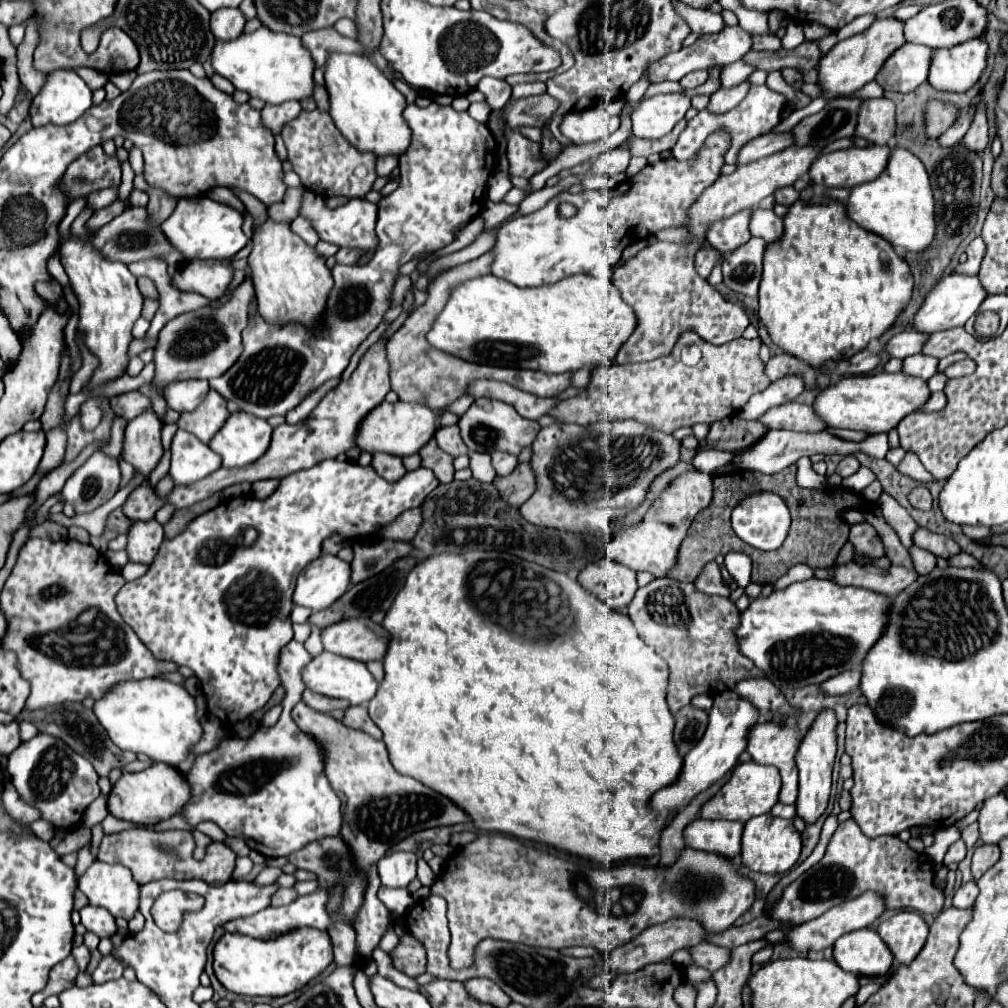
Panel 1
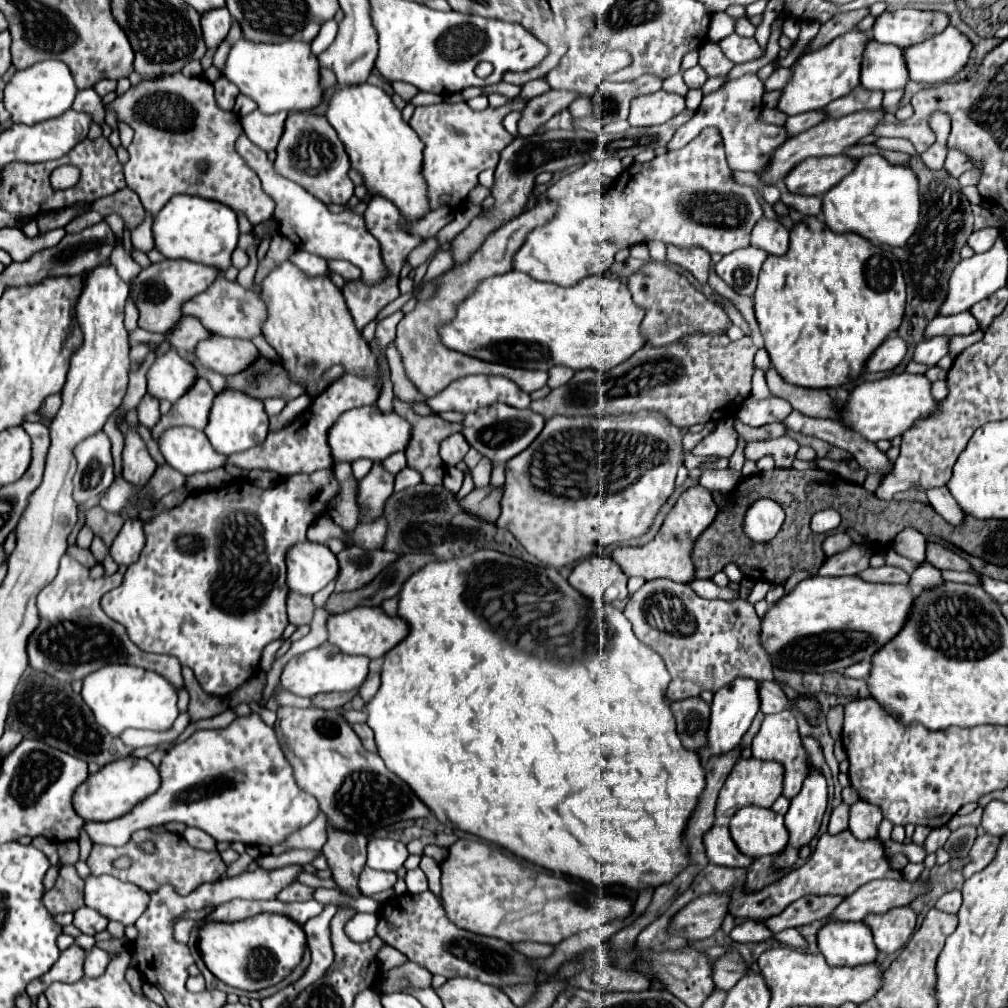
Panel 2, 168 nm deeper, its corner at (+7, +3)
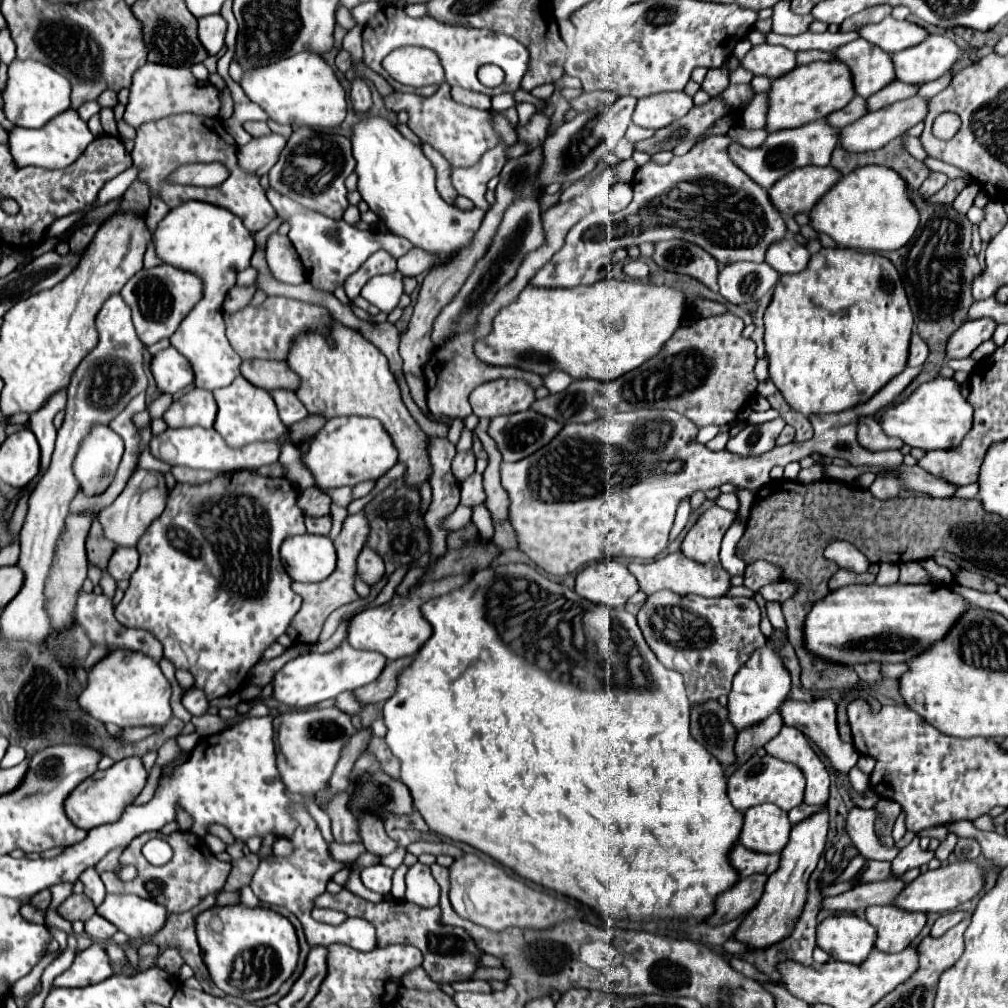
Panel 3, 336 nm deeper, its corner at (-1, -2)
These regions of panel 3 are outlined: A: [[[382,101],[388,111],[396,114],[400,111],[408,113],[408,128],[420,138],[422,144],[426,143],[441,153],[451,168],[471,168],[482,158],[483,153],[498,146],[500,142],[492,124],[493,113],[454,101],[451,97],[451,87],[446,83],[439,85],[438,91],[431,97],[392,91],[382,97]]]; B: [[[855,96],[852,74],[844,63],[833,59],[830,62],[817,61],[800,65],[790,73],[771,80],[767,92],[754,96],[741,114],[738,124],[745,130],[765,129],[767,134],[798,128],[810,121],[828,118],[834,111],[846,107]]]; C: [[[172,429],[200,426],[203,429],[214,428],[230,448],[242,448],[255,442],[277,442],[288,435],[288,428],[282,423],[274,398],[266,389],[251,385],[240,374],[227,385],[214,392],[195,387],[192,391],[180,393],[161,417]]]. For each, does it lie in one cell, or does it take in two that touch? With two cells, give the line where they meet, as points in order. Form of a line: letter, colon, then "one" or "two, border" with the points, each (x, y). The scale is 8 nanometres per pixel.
A: one
B: two, border (767, 92), (767, 109), (763, 128)
C: two, border (213, 392), (216, 404), (213, 427)

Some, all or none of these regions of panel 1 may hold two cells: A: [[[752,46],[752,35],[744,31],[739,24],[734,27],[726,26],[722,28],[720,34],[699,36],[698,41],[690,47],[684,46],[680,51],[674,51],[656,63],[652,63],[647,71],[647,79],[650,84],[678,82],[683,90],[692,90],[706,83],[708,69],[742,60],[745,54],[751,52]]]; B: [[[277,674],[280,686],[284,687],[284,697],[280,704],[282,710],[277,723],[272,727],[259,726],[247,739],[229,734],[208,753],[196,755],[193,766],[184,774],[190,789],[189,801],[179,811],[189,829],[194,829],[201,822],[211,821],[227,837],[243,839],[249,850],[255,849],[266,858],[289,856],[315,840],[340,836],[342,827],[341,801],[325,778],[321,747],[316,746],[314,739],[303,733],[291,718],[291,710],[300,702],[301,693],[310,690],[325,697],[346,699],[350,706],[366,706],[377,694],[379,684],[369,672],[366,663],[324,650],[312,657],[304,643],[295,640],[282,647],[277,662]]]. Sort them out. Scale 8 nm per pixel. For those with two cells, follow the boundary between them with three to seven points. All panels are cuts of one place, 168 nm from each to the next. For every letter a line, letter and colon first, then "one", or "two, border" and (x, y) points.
A: two, border (707, 70), (693, 70), (677, 81)
B: two, border (312, 657), (300, 669), (301, 681), (306, 689)

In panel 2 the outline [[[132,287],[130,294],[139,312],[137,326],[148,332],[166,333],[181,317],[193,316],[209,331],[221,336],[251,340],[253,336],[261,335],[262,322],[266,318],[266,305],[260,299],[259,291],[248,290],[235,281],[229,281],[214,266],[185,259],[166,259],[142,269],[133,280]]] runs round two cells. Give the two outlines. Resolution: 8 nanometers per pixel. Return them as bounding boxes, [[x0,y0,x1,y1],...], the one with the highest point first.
[[130,259,219,333],[181,273,266,340]]

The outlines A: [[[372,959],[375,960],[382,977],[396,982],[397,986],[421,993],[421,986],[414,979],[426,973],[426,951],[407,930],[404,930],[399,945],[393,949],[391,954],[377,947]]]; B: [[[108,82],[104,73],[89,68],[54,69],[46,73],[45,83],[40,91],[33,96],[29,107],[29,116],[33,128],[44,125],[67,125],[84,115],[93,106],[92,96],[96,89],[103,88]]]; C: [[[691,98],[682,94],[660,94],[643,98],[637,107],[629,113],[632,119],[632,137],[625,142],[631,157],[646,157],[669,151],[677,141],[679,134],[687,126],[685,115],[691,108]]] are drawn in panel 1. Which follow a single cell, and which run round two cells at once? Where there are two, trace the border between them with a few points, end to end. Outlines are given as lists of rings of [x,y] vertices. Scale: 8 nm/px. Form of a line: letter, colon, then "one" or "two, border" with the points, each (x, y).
A: two, border (390, 954), (392, 964), (413, 979)
B: two, border (74, 69), (82, 80), (92, 90)
C: two, border (683, 117), (668, 133), (658, 138), (632, 136)

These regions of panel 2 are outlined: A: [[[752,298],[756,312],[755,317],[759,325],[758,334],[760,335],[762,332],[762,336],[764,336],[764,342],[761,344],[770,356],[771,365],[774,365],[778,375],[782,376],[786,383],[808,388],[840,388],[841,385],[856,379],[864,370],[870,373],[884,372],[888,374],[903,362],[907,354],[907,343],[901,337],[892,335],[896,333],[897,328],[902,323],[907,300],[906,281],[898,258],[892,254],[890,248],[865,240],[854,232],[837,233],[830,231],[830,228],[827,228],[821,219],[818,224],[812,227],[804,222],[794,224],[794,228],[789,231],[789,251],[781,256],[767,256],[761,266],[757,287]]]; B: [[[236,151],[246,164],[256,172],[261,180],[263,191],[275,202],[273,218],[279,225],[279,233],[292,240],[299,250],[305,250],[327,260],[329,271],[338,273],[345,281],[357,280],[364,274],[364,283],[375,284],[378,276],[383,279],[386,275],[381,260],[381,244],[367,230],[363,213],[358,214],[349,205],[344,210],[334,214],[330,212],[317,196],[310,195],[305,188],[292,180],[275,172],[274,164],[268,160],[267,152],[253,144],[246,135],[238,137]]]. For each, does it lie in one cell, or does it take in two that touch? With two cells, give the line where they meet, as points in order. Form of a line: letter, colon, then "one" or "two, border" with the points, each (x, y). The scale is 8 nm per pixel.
A: two, border (892, 335), (887, 336), (868, 356), (863, 364), (864, 369)
B: two, border (327, 261), (339, 258), (350, 261), (360, 269)

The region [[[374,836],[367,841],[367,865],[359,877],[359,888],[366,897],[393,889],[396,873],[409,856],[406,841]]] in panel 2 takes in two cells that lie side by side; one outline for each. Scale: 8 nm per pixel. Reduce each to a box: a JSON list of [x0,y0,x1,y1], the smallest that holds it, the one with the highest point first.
[[367,836,409,873],[359,865,396,897]]

